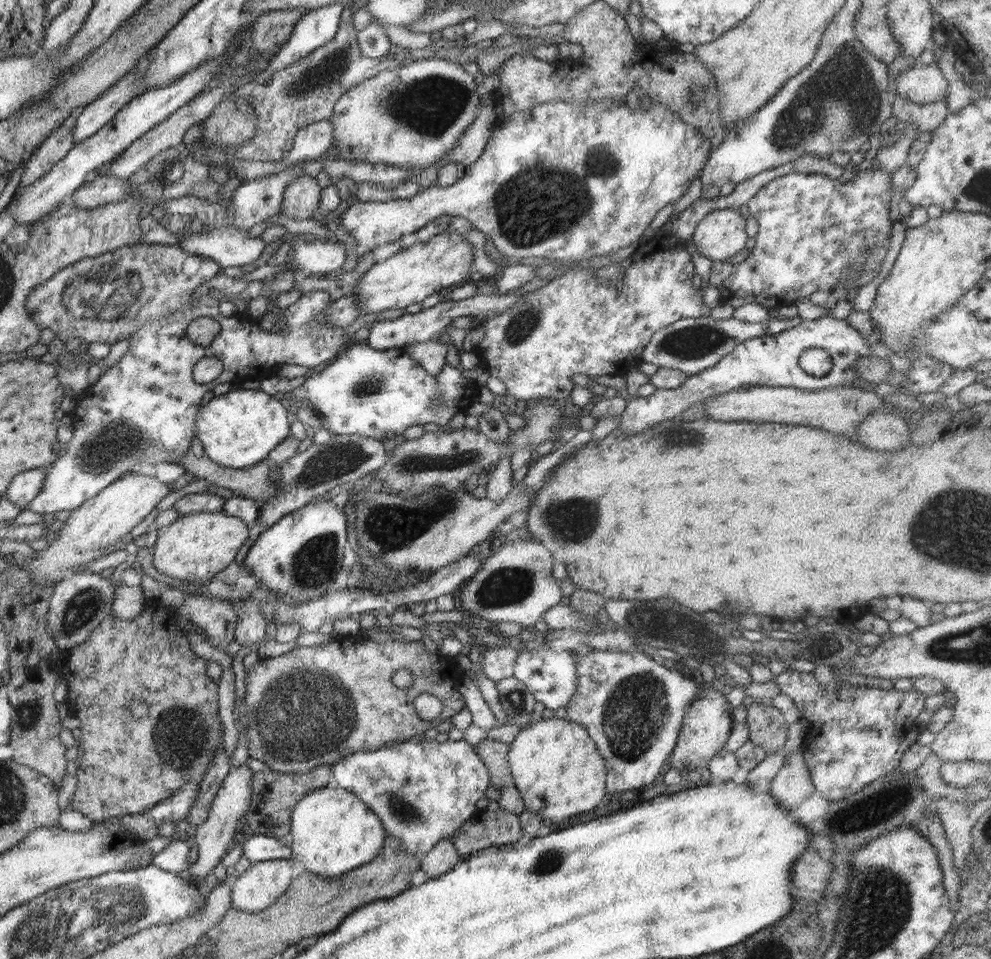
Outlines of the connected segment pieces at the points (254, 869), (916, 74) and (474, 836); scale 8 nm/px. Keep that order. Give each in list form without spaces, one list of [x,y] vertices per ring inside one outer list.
[[[278,859],[251,863],[246,871],[233,879],[233,907],[250,913],[266,910],[286,893],[292,880],[293,860]]]
[[[932,63],[918,64],[897,75],[896,88],[898,98],[916,104],[930,104],[949,96],[949,82],[940,70]]]
[[[497,809],[478,810],[451,837],[453,845],[465,859],[486,847],[516,843],[523,835],[519,815]]]

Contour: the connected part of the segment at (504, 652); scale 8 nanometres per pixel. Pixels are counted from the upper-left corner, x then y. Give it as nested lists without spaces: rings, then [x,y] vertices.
[[[488,647],[484,654],[480,654],[482,673],[496,683],[513,677],[518,656],[518,650],[511,647]]]

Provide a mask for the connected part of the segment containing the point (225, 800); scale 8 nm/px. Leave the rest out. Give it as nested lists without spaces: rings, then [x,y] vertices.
[[[246,763],[231,767],[214,797],[208,818],[200,826],[196,827],[194,840],[196,840],[197,858],[196,862],[189,865],[188,868],[191,880],[196,883],[199,884],[210,870],[214,869],[218,864],[222,864],[226,850],[228,850],[228,846],[230,846],[230,842],[232,842],[234,833],[237,830],[238,821],[245,816],[250,808],[253,795],[251,787],[253,773]]]

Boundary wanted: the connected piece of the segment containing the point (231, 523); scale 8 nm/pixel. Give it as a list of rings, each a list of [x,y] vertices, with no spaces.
[[[202,512],[198,514],[188,514],[158,531],[157,541],[152,546],[154,568],[170,581],[173,578],[178,580],[190,580],[192,582],[209,583],[215,576],[224,570],[229,564],[235,562],[238,550],[248,539],[250,525],[240,518],[228,516],[222,512]]]

